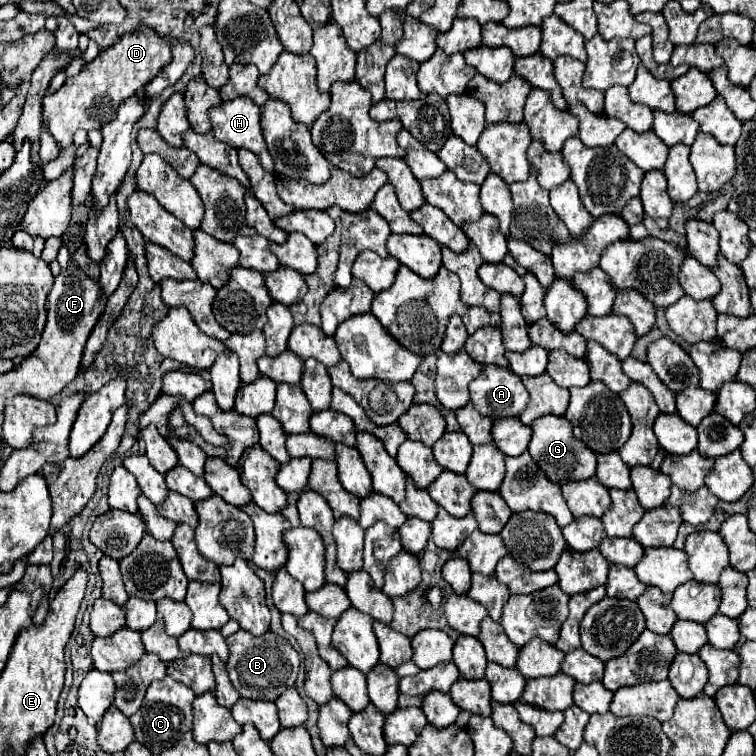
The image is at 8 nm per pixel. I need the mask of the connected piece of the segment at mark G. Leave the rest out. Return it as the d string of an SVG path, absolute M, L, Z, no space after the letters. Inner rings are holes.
M548 414L544 418L538 418L532 424L532 430L534 430L534 434L532 434L528 452L550 482L564 486L566 482L588 480L596 474L596 454L572 434L572 424L564 416L550 416Z

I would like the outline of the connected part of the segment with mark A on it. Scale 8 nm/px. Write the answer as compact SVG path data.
M484 366L480 376L470 384L470 402L474 404L480 414L488 416L490 420L500 420L500 418L518 418L524 406L528 404L528 390L522 384L522 380L512 374L510 368L500 368L500 366Z

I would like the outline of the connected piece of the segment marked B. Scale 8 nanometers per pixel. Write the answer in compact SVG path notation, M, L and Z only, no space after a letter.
M238 630L236 634L226 638L230 658L226 662L230 682L234 684L236 692L244 698L250 700L276 700L284 690L292 688L298 676L298 666L300 666L300 656L298 652L280 636L274 632L262 634L262 636L252 636L246 630Z

